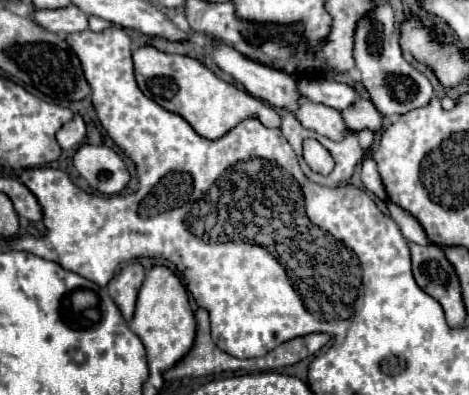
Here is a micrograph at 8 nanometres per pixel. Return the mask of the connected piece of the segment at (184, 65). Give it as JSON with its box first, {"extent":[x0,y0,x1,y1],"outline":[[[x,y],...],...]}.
{"extent":[132,46,282,140],"outline":[[[154,46],[134,50],[132,58],[136,82],[142,94],[156,100],[162,108],[180,114],[200,136],[208,140],[224,136],[244,118],[258,118],[266,128],[280,128],[282,124],[282,118],[270,104],[250,96],[244,89],[226,84],[198,60],[186,60],[186,56],[180,54],[166,54]]]}

